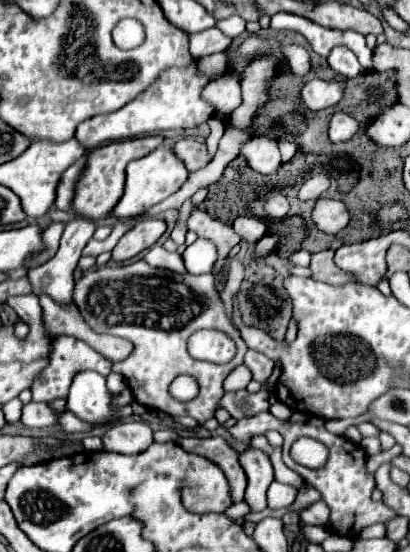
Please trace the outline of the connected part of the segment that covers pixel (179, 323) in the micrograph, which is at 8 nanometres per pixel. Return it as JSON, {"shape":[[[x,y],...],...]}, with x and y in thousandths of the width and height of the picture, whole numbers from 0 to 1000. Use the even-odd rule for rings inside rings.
{"shape":[[[332,473],[307,484],[249,484],[205,495],[180,524],[180,545],[195,571],[234,603],[263,603],[302,611],[327,625],[317,647],[283,658],[273,668],[312,687],[317,708],[332,726],[366,737],[395,741],[420,752],[463,752],[483,766],[522,755],[522,737],[541,719],[541,694],[551,679],[580,665],[600,639],[600,621],[585,603],[546,571],[546,556],[532,527],[522,524],[517,498],[434,498],[410,487],[376,487],[356,473]],[[532,596],[561,607],[576,621],[576,647],[556,658],[512,658],[473,650],[454,621],[473,600]],[[434,679],[468,679],[488,697],[488,712],[473,726],[444,730],[415,719],[410,697]]]}

